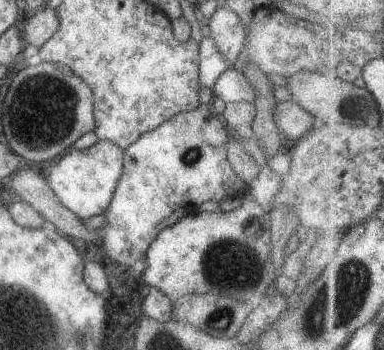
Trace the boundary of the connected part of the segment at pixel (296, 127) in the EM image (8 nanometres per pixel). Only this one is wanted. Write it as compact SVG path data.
M277 101L272 120L287 145L295 143L317 125L311 114L292 101Z

